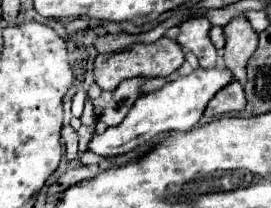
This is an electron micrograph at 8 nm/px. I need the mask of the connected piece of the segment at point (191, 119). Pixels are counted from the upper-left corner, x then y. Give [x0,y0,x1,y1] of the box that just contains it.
[88,65,234,157]

